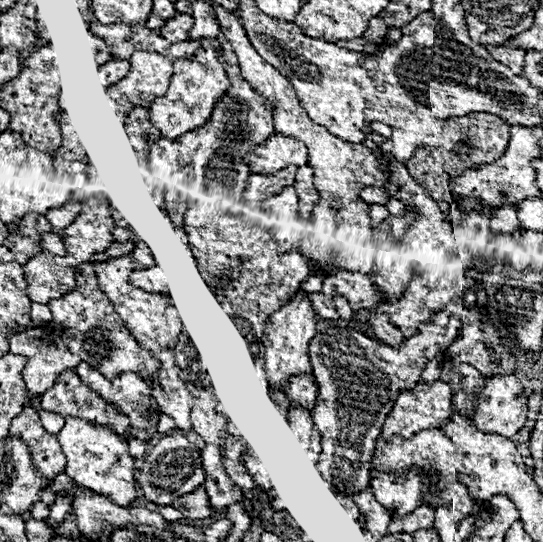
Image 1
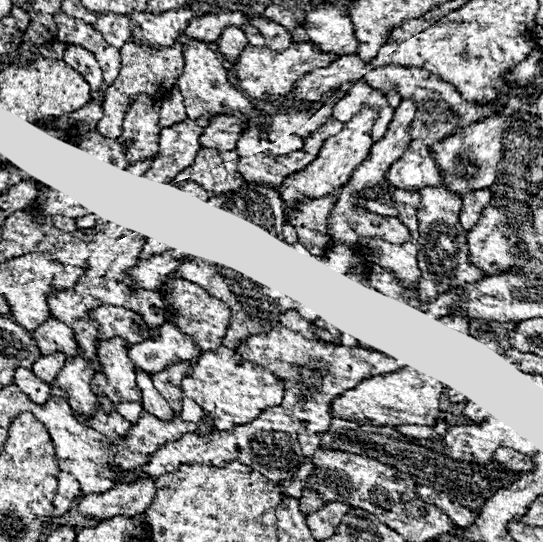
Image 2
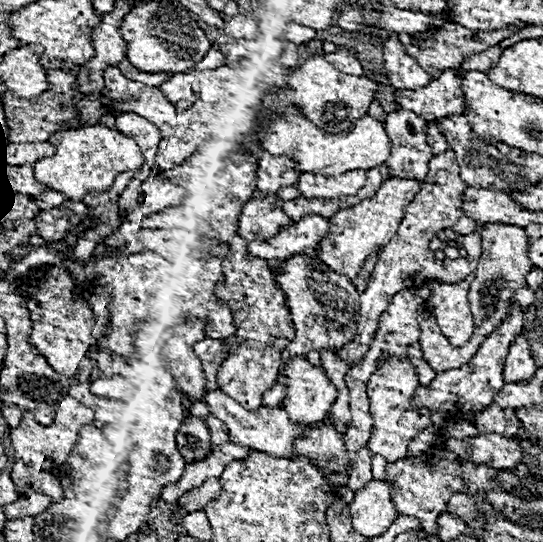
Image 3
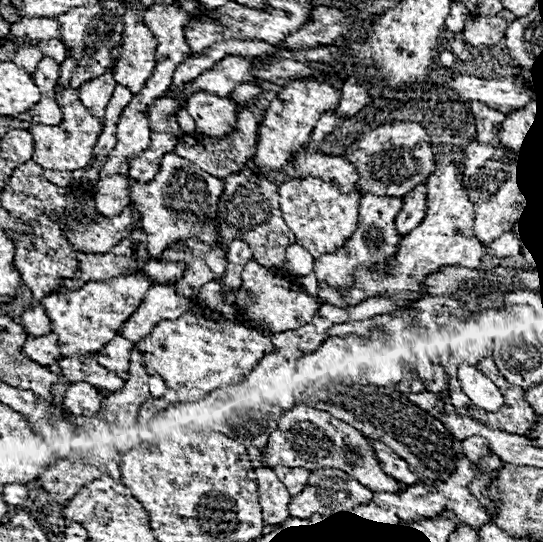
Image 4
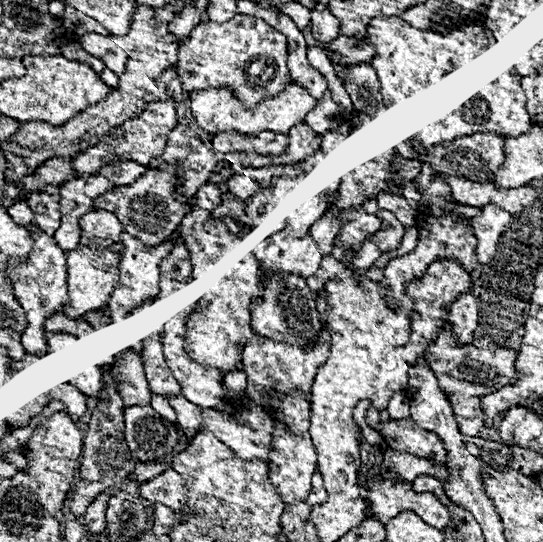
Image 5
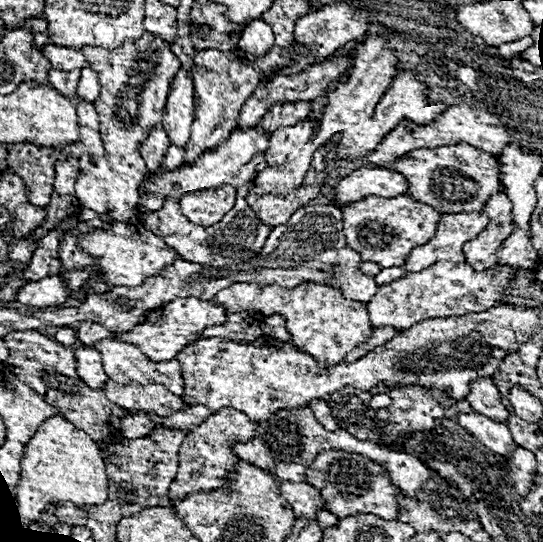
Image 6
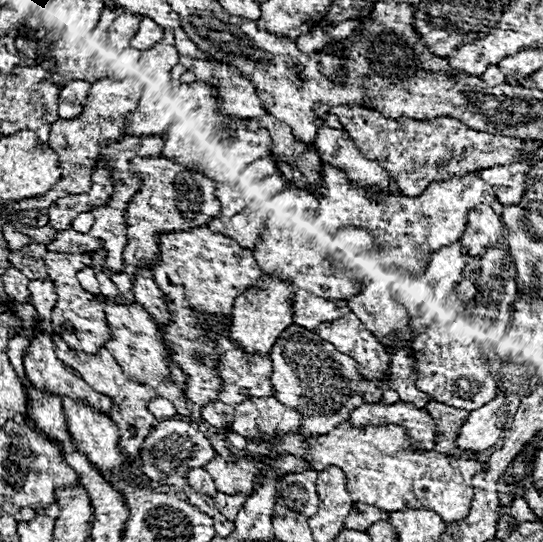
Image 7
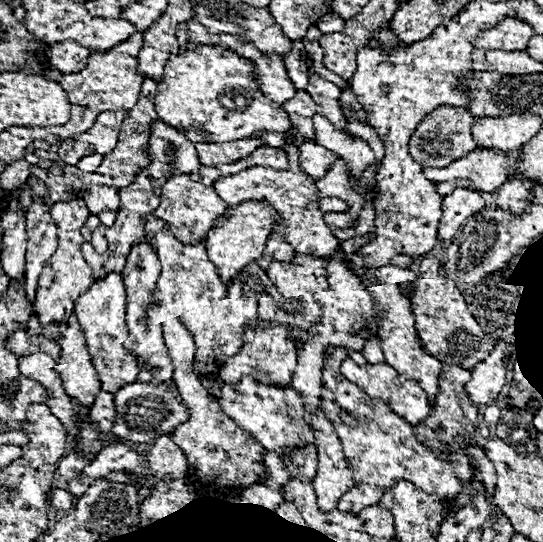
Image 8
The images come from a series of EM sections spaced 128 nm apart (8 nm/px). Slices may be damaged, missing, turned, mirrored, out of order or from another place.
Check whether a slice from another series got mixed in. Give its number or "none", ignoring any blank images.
none

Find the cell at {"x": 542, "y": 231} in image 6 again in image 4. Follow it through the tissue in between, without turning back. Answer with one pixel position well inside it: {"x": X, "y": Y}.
{"x": 496, "y": 182}

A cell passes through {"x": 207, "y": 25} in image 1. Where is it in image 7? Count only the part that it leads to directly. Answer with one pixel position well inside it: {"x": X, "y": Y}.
{"x": 149, "y": 34}

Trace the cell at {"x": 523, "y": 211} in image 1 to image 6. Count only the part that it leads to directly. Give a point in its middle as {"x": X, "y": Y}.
{"x": 482, "y": 254}

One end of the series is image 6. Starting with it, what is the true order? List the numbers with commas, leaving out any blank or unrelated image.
6, 4, 2, 3, 5, 8, 7, 1

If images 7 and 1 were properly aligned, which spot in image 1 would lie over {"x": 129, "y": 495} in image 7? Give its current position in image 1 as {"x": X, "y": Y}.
{"x": 114, "y": 510}

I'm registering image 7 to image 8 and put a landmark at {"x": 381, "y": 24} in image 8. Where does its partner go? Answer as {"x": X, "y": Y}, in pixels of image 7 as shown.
{"x": 377, "y": 37}

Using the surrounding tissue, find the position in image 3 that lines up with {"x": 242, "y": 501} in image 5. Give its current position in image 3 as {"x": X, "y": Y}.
{"x": 290, "y": 503}

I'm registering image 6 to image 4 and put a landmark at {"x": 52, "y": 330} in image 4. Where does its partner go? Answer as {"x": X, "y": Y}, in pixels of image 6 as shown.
{"x": 99, "y": 349}

